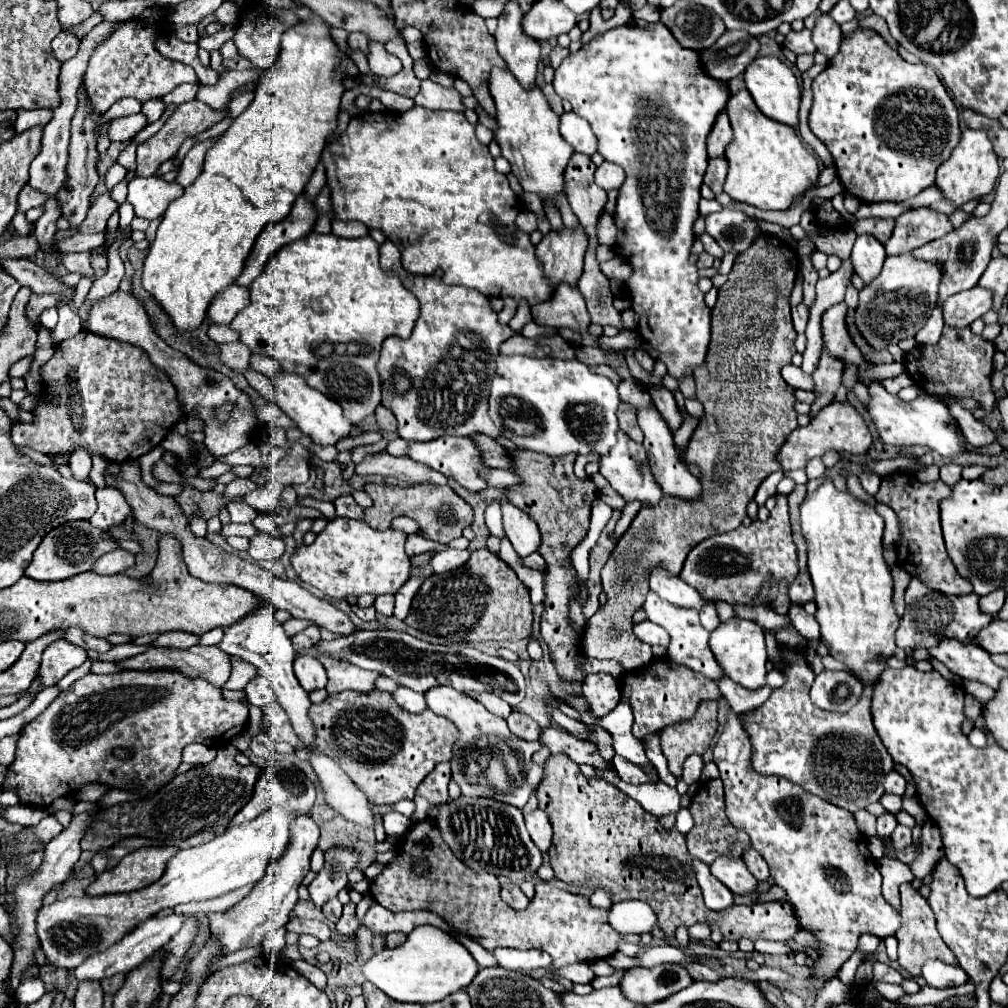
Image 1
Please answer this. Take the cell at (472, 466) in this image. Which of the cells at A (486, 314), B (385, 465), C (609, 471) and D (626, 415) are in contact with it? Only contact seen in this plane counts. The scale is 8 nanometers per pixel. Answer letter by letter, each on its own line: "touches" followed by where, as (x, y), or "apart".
A: touches (438, 438)
B: touches (427, 466)
C: apart
D: apart

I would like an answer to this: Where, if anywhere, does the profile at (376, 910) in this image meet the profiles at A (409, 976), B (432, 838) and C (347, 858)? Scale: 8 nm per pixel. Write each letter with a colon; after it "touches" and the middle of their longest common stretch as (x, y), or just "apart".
A: touches (432, 925)
B: touches (414, 910)
C: apart

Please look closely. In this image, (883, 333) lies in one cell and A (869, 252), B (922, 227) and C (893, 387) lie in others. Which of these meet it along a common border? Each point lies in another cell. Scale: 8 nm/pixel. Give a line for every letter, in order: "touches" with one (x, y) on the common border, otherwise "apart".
A: touches (879, 273)
B: touches (898, 254)
C: apart

